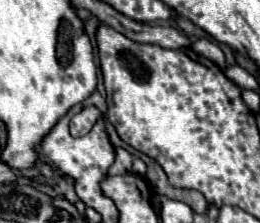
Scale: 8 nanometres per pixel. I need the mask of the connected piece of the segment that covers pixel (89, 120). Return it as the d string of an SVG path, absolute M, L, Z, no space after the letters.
M94 106L84 108L70 122L69 129L71 135L73 137L79 137L87 134L100 116L100 111Z

